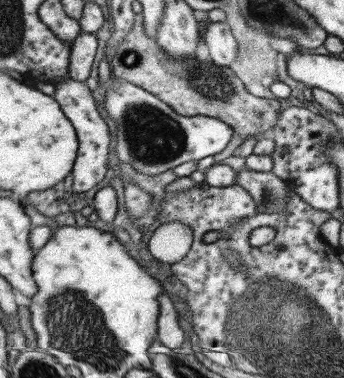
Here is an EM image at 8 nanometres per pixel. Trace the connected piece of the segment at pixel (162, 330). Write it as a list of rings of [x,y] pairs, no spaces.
[[[165,293],[157,296],[157,303],[159,304],[159,316],[156,338],[164,348],[169,350],[179,348],[185,337],[177,324],[178,315],[173,309],[173,304]]]

